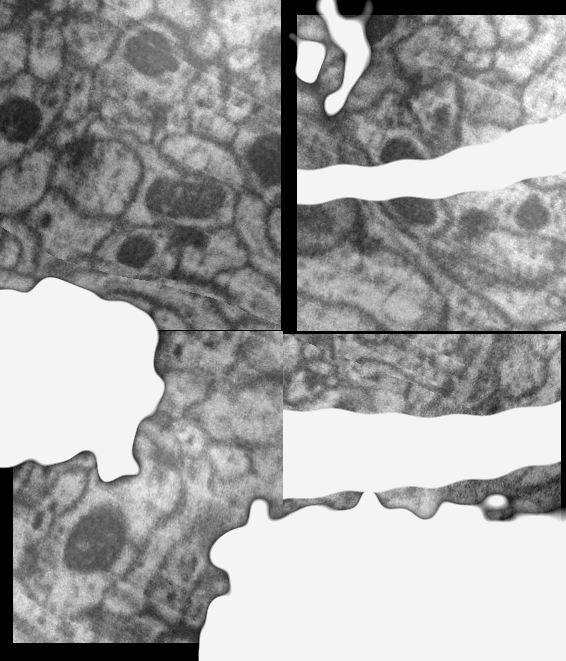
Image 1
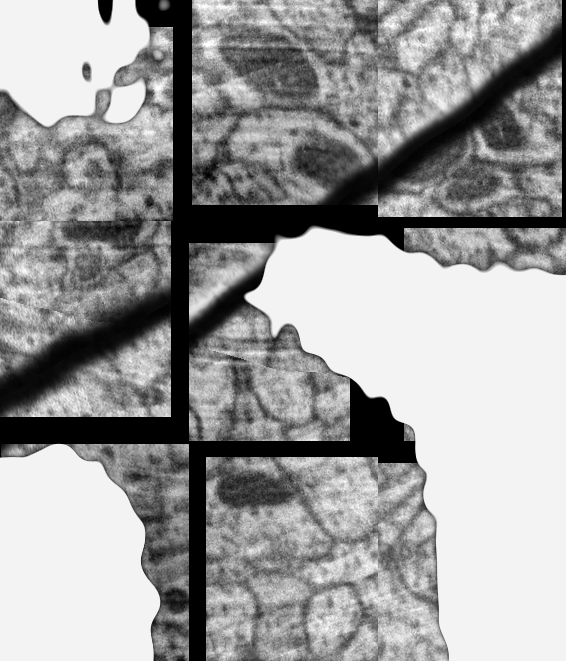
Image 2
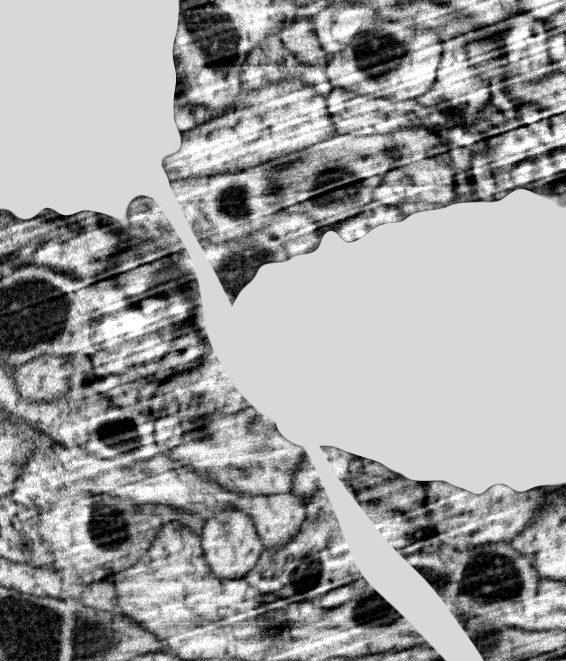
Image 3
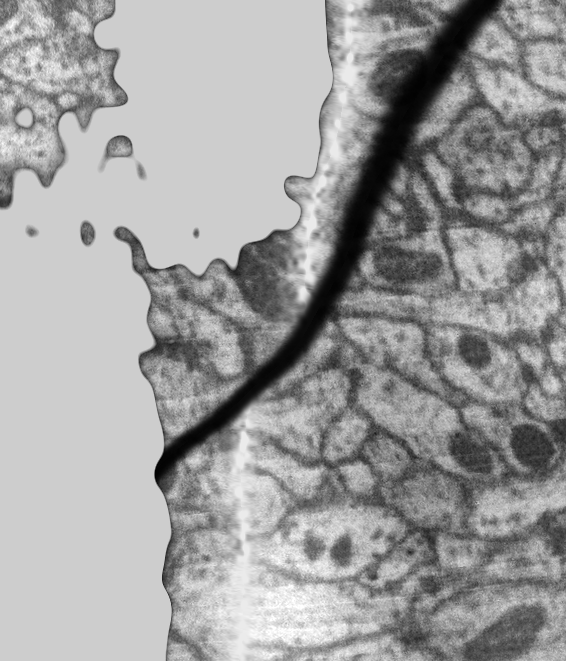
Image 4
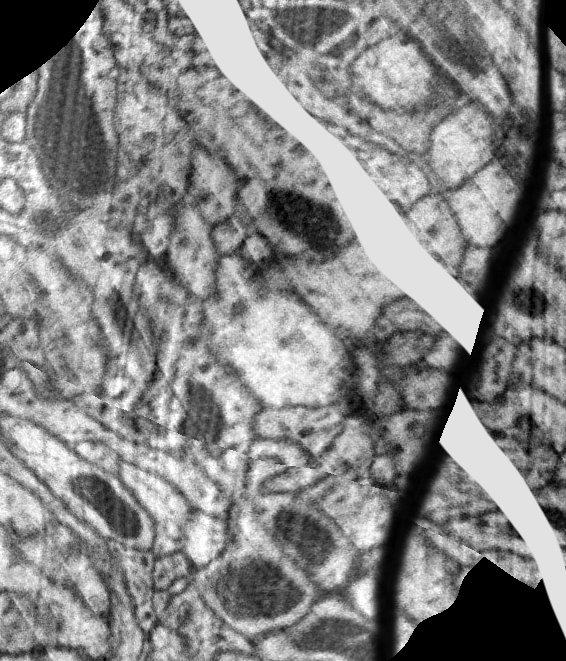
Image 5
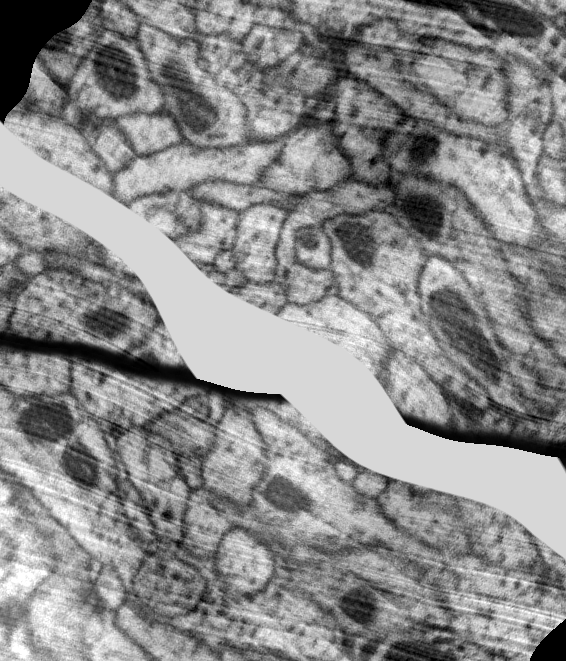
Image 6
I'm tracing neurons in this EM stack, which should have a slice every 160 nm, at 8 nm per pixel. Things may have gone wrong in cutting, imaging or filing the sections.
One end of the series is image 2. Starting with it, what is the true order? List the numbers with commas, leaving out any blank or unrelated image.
2, 5, 6, 3, 4, 1

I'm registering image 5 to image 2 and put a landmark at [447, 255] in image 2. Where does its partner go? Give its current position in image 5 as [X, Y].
[327, 489]

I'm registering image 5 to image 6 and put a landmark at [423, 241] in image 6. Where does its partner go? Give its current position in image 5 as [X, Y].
[97, 406]

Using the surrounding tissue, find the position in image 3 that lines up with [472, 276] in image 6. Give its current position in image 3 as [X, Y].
[253, 213]

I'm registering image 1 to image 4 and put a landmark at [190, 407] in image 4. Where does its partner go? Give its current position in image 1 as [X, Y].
[415, 348]

